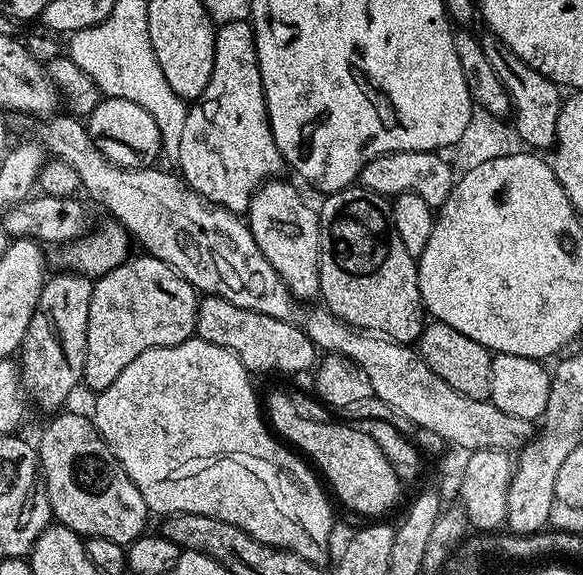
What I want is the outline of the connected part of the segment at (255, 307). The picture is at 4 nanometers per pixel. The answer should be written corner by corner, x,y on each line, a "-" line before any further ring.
63,112
62,115
50,116
45,120
38,120
34,126
33,137
46,147
47,151
57,161
66,162
72,168
76,168
76,176
80,176
80,187
90,193
94,202
102,202
109,217
113,221
121,223
127,233
140,245
151,258
159,258
164,264
168,264
186,282
191,282
195,290
206,296
223,298
228,304
236,304
236,308
248,308
252,312
260,312
268,316
276,316
287,320
293,319
296,299
290,293
290,289
280,280
276,268
268,264
268,256
260,252
260,244
252,236
249,225
239,215
231,210
225,210
222,206
215,206
200,197
191,190
177,173
169,174
159,168
147,168
145,170
129,170
123,166
117,166
110,162
96,148
96,144
90,138
87,123
81,117
71,116

